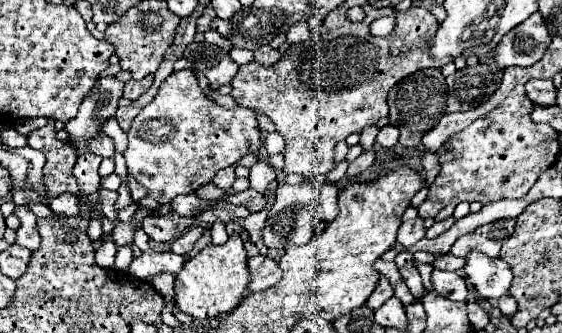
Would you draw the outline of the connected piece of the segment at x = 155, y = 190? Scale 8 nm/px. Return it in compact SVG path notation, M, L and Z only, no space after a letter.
M191 70L173 72L159 86L157 96L147 104L135 118L129 130L129 146L123 152L127 160L129 174L149 190L149 196L159 204L171 204L179 194L191 194L203 184L209 184L211 178L227 166L235 166L245 154L257 154L261 148L261 132L257 128L257 114L249 108L221 108L199 88L199 82Z

